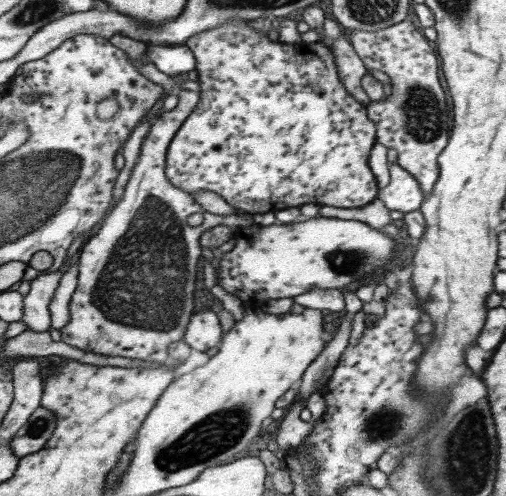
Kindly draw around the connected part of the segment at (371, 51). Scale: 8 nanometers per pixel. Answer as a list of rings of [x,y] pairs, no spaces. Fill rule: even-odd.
[[[409,19],[377,32],[355,29],[351,32],[351,41],[368,70],[380,70],[390,77],[391,94],[367,105],[369,119],[376,122],[377,140],[396,150],[398,163],[415,178],[426,197],[439,178],[437,158],[448,144],[449,118],[437,78],[434,46]]]

